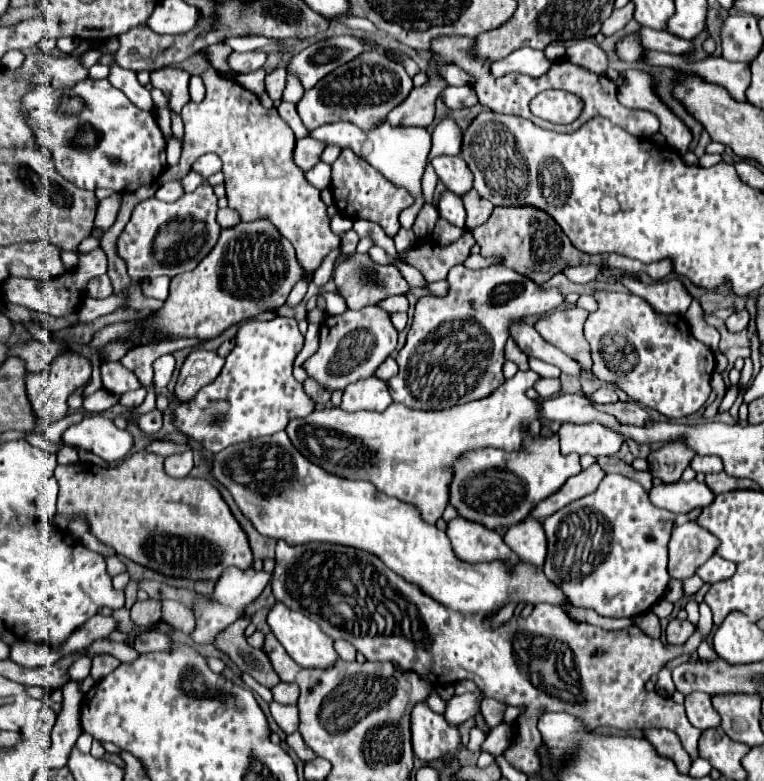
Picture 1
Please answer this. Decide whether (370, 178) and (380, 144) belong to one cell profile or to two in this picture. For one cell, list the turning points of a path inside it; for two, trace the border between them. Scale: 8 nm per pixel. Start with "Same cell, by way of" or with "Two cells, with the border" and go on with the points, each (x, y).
Two cells, with the border (342, 149), (351, 149), (357, 156), (364, 158), (369, 164), (372, 164), (396, 187), (403, 187), (408, 191)

